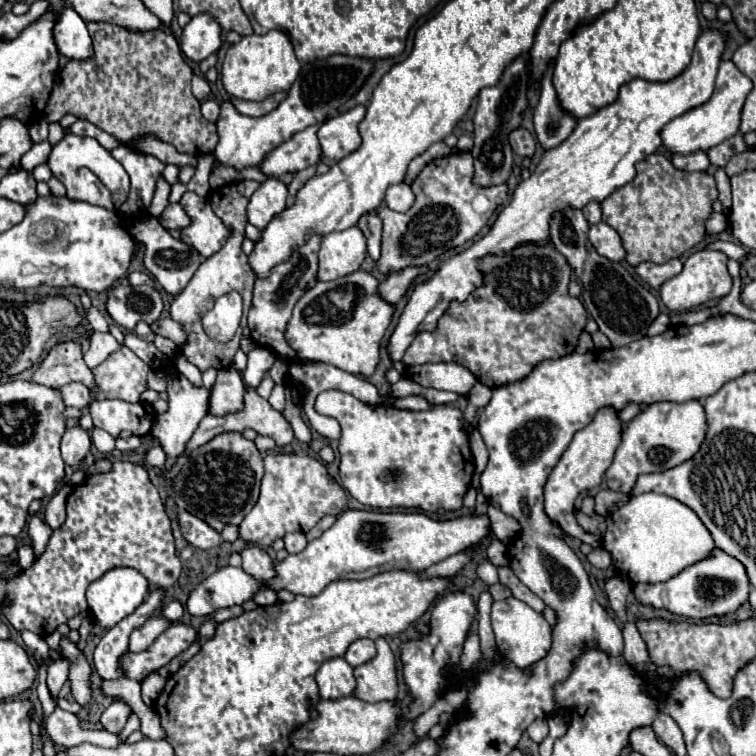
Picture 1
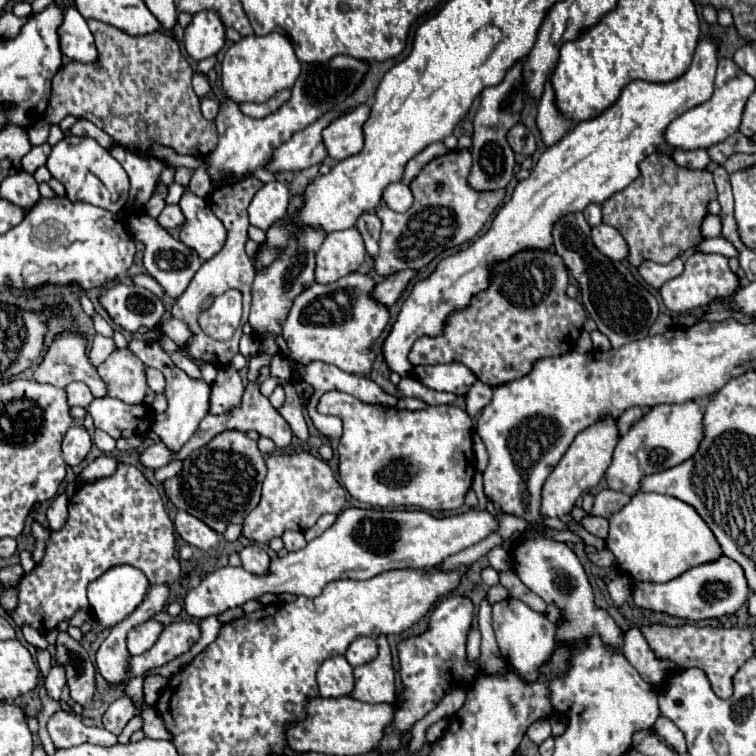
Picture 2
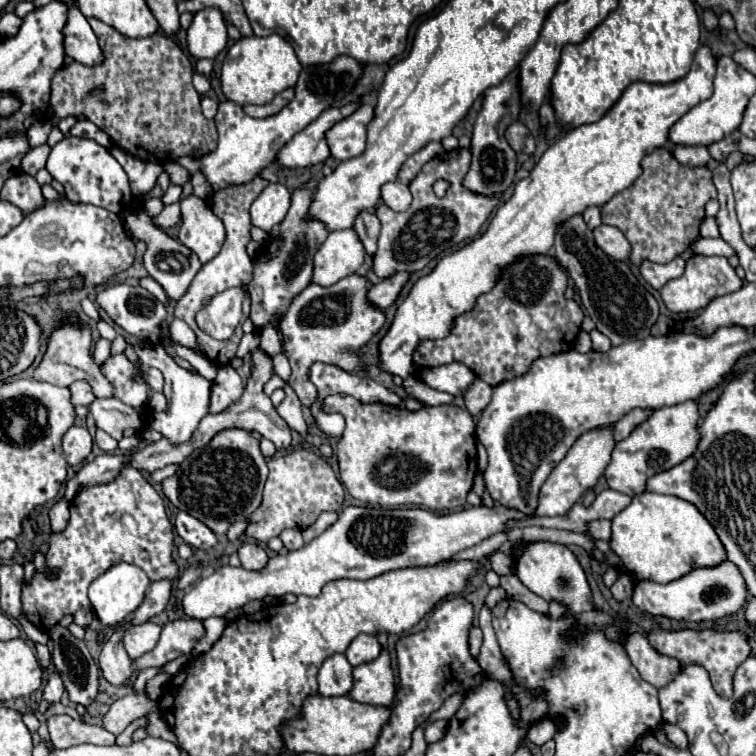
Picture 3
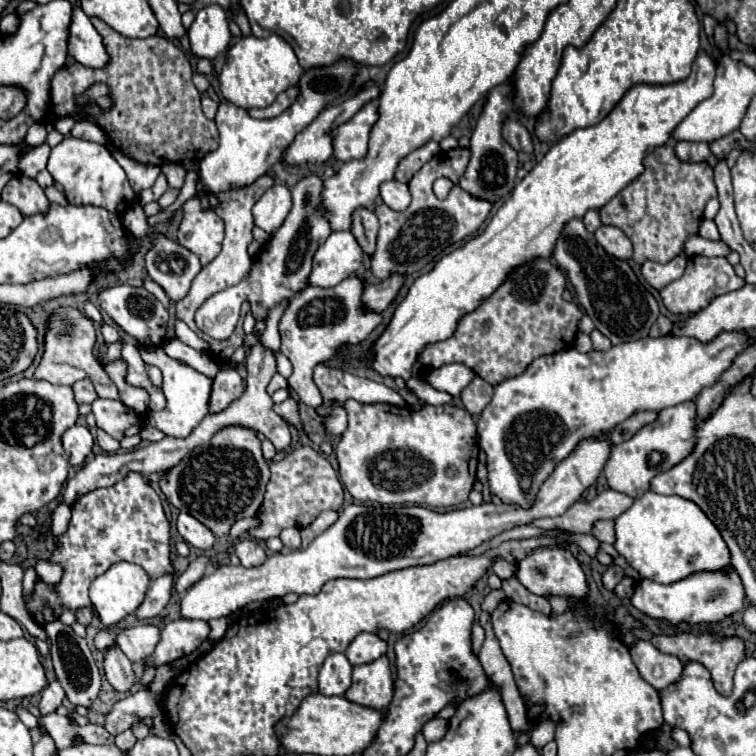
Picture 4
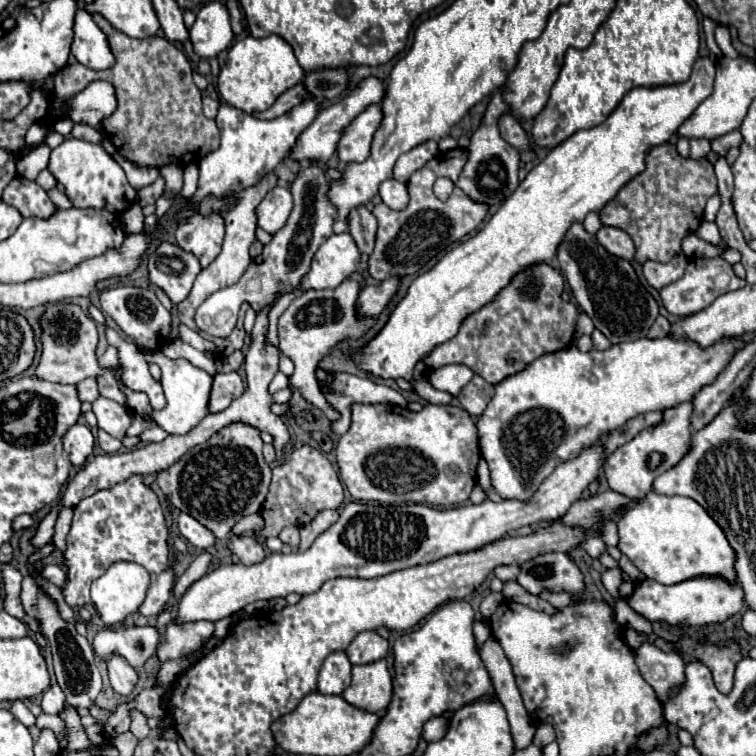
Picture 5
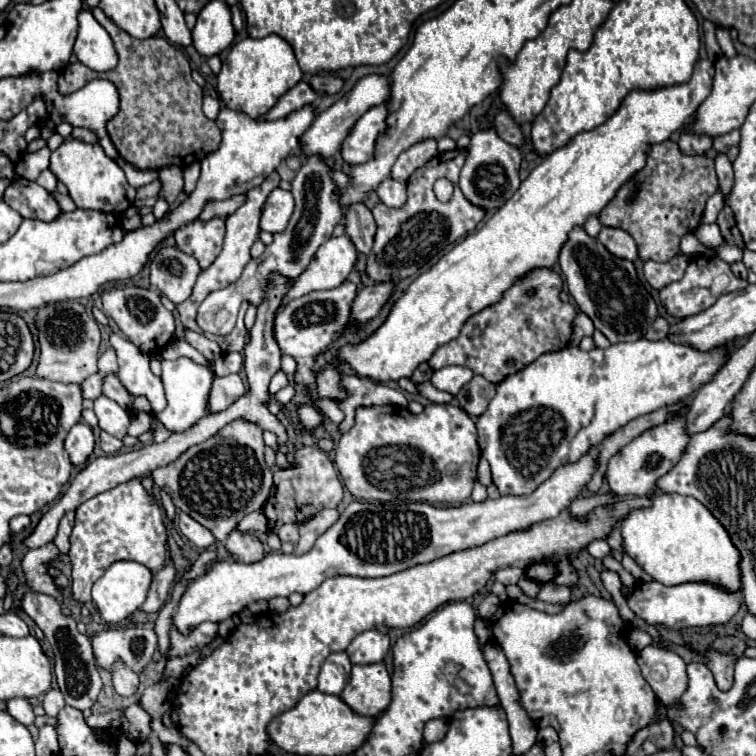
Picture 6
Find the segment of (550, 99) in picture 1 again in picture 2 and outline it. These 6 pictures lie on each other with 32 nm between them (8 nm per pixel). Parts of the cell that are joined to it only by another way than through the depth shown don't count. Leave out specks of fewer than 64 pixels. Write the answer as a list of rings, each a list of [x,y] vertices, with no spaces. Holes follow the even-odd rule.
[[[550,82],[546,84],[544,96],[540,100],[536,122],[538,122],[540,134],[542,134],[542,140],[544,140],[546,146],[556,144],[572,128],[572,122],[570,120],[564,120],[560,116],[560,112],[556,110],[556,106],[554,106],[554,92],[552,92]]]

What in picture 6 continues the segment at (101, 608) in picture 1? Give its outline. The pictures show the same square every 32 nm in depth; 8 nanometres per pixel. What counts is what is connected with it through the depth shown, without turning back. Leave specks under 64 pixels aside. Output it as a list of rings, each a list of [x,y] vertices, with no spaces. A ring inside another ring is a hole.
[[[132,560],[114,562],[102,574],[102,578],[98,578],[92,586],[92,600],[94,600],[96,608],[100,610],[102,620],[108,622],[108,624],[118,624],[124,618],[128,618],[132,612],[136,612],[146,600],[150,582],[152,582],[152,572],[144,564],[138,564],[138,562],[132,562]]]

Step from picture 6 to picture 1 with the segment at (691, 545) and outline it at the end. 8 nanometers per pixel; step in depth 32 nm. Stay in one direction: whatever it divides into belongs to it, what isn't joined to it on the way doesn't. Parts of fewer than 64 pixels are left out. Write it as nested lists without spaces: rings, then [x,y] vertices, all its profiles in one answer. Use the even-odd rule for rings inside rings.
[[[648,492],[632,496],[608,518],[602,546],[612,554],[614,568],[630,582],[666,582],[684,568],[712,556],[716,542],[692,508],[676,498]]]

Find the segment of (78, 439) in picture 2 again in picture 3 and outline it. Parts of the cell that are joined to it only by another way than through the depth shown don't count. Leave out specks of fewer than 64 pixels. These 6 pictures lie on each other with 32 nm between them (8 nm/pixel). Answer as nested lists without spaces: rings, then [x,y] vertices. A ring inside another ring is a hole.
[[[72,426],[64,434],[62,448],[64,448],[68,464],[70,466],[78,466],[92,452],[92,436],[90,436],[90,432],[84,426]]]

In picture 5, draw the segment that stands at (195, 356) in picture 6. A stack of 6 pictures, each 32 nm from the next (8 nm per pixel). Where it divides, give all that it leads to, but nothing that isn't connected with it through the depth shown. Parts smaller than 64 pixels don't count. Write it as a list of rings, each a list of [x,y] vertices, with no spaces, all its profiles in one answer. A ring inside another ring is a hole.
[[[172,340],[172,342],[168,342],[164,348],[162,348],[162,352],[164,352],[164,356],[166,358],[186,358],[186,360],[190,360],[192,364],[196,364],[198,368],[204,368],[208,374],[216,374],[216,370],[212,368],[212,360],[208,358],[208,356],[204,356],[202,352],[198,352],[196,348],[192,348],[190,344],[186,344],[186,342],[182,342],[182,340]]]

